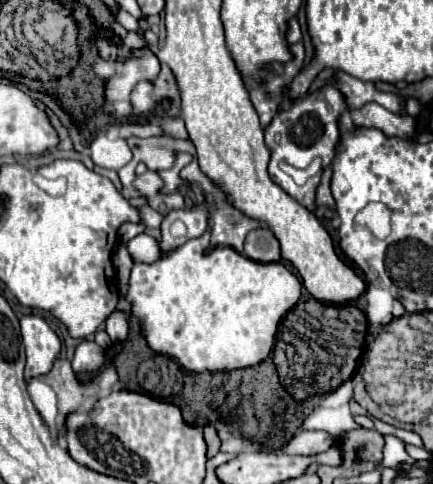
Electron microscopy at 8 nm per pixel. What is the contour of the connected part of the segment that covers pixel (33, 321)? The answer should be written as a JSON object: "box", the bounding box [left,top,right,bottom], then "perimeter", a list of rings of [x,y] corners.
{"box":[21,315,61,379],"perimeter":[[[25,315],[21,319],[21,335],[27,353],[25,377],[33,379],[37,375],[47,373],[61,349],[61,341],[55,331],[45,319],[37,315]]]}

